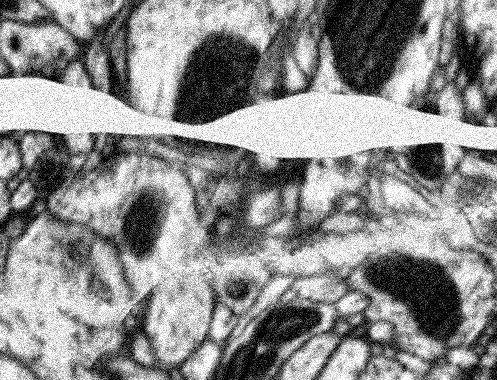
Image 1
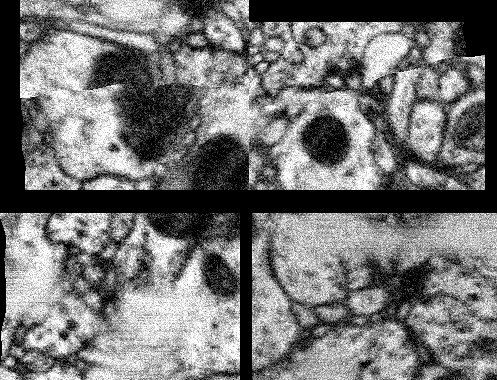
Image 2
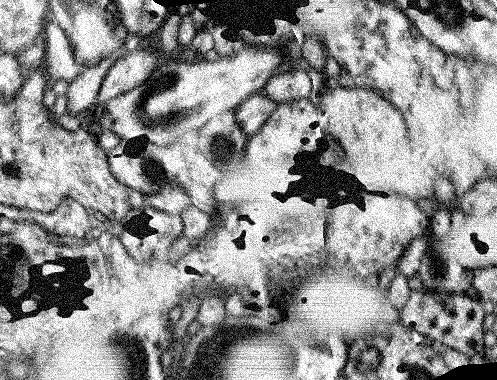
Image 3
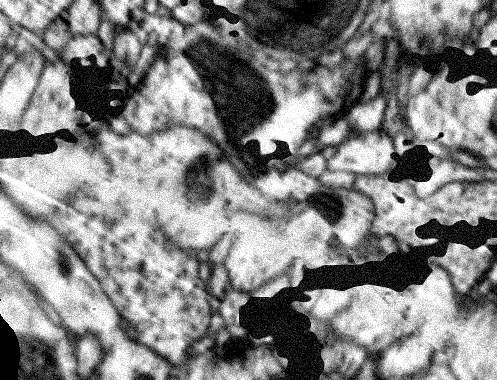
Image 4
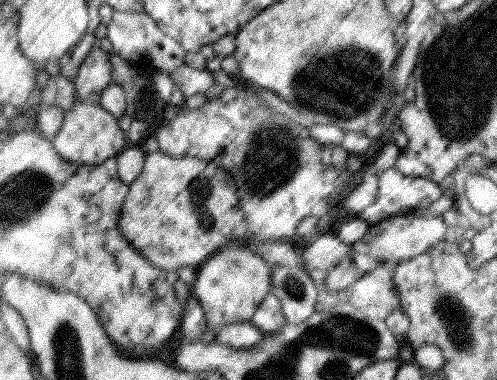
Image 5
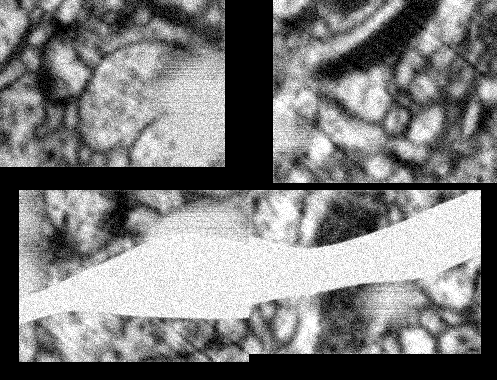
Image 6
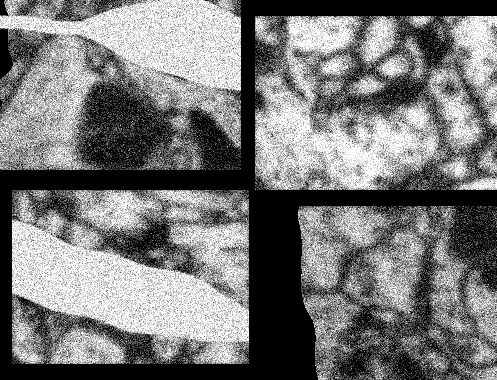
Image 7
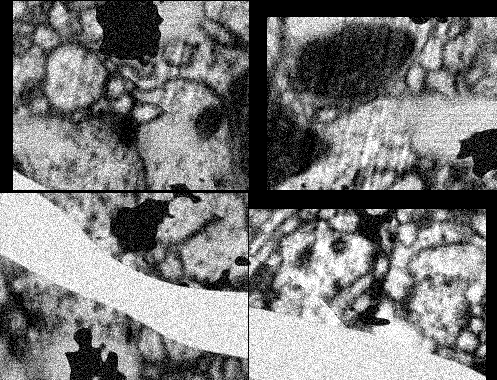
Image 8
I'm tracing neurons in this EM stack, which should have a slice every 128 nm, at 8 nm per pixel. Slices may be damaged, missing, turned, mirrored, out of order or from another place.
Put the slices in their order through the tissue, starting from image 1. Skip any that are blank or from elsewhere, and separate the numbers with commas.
1, 5, 3, 4, 2, 8, 7, 6

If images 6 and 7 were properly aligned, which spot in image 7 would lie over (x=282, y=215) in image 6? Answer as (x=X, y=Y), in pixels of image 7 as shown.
(x=106, y=210)

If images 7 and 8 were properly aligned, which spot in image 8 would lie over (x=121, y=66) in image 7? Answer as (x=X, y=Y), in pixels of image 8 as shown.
(x=427, y=59)

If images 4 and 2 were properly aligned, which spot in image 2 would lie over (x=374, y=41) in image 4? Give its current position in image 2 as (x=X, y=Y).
(x=189, y=51)

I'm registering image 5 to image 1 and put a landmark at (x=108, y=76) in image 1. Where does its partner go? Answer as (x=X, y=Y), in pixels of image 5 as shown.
(x=212, y=75)

